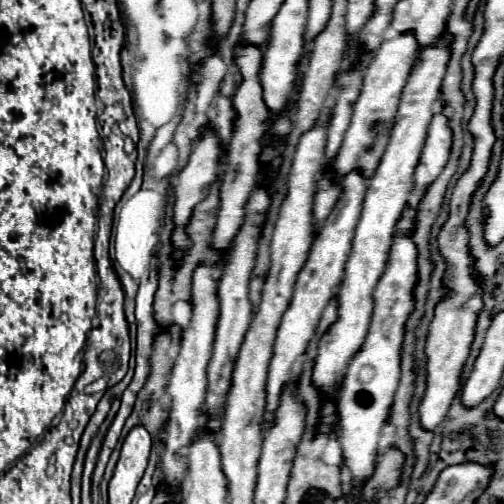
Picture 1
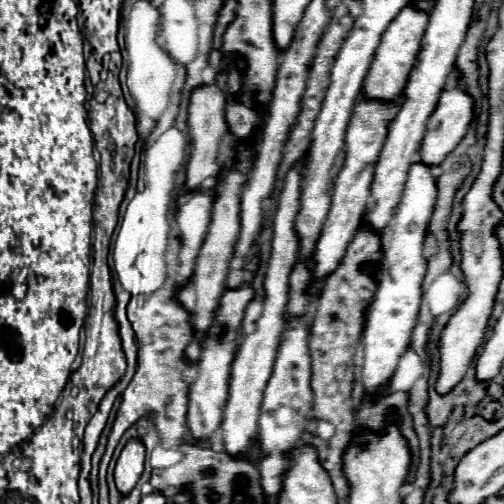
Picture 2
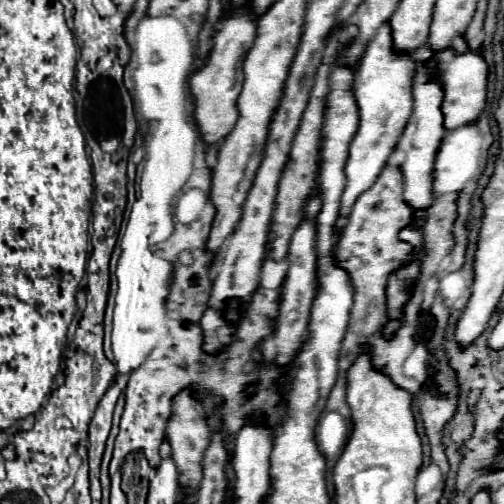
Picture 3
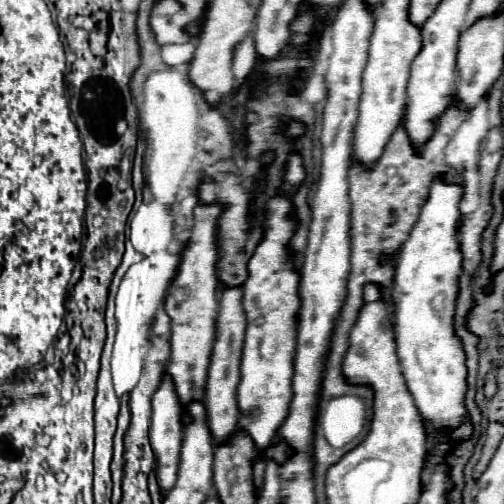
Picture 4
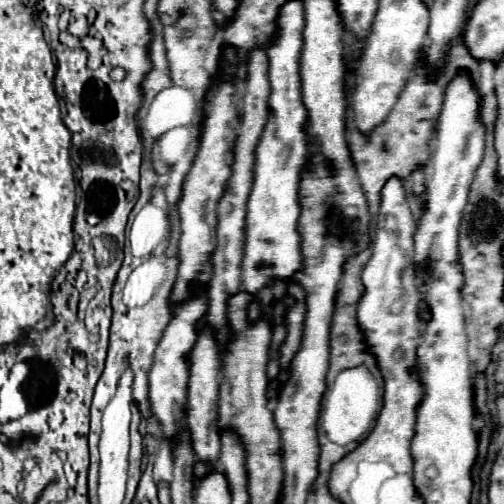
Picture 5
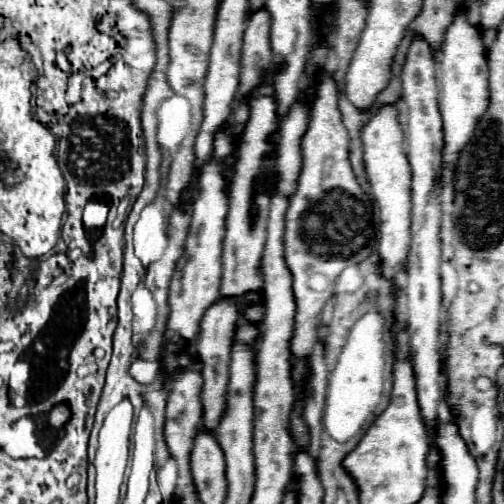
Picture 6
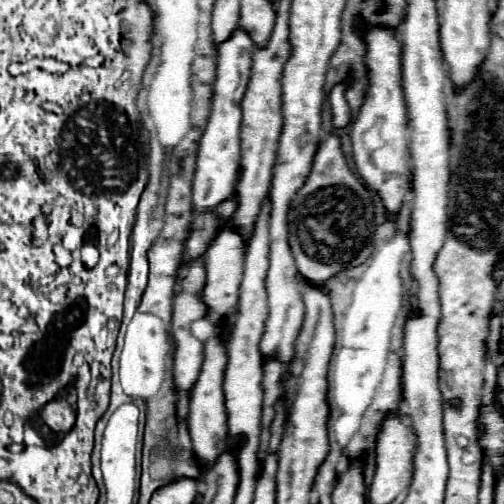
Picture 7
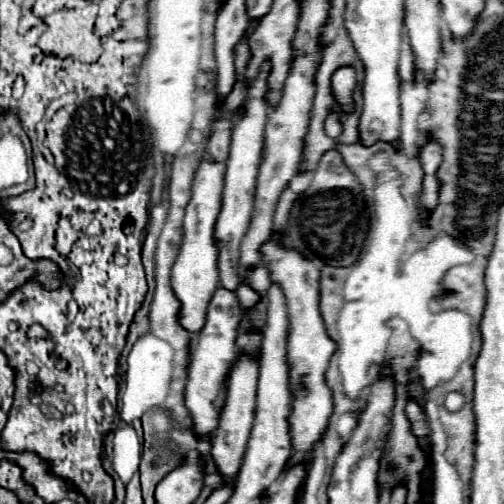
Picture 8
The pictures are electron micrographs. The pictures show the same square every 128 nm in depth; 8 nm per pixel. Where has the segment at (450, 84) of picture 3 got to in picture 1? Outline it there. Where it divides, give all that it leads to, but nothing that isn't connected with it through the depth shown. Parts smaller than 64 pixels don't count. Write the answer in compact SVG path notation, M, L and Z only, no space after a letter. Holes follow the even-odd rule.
M436 114L428 128L428 138L424 144L424 152L420 156L422 160L416 166L414 190L422 188L422 186L430 186L438 178L438 174L444 170L444 166L450 158L450 148L452 148L450 122L444 114Z

